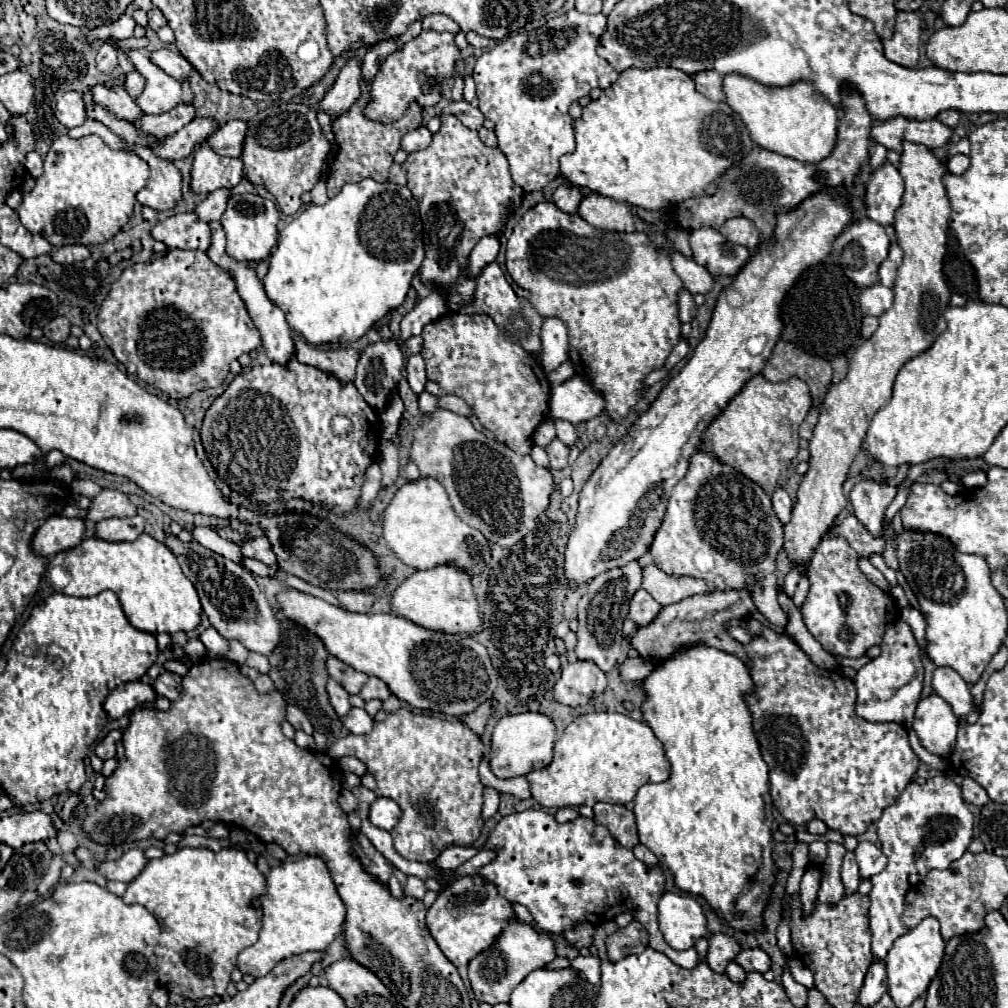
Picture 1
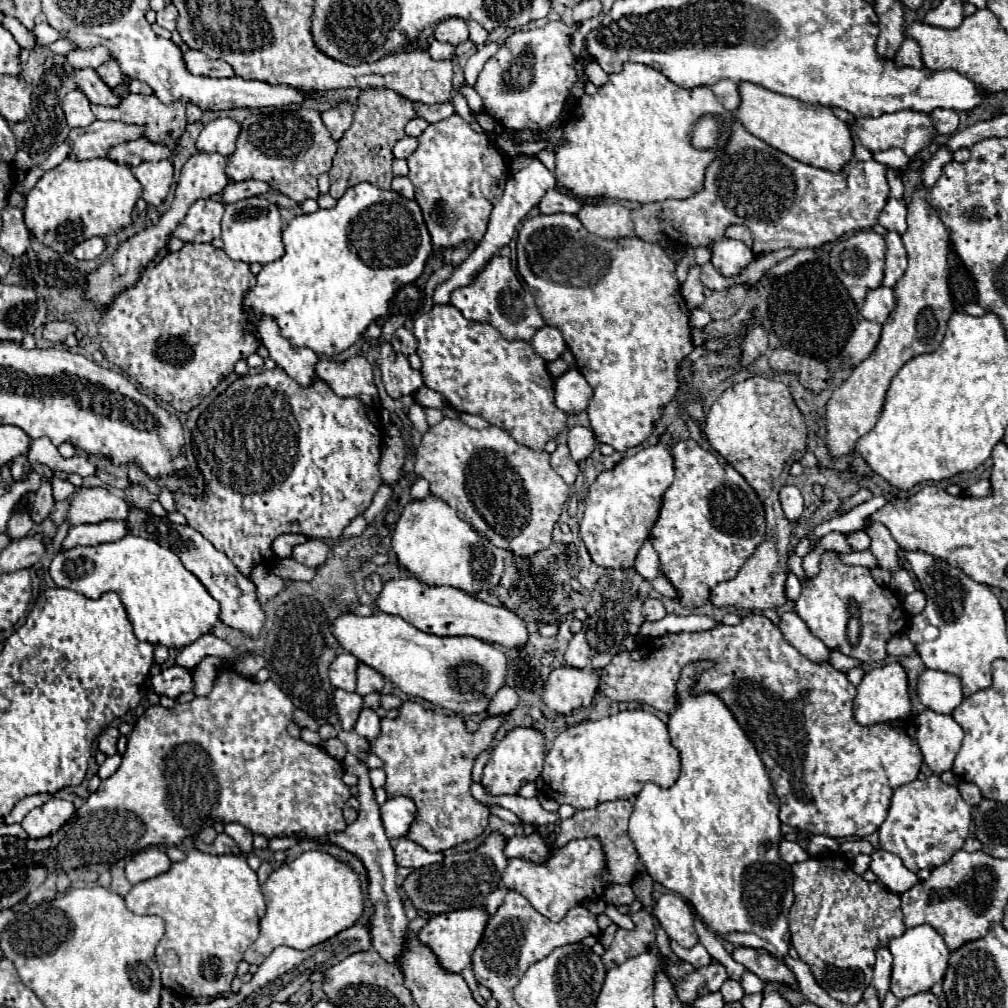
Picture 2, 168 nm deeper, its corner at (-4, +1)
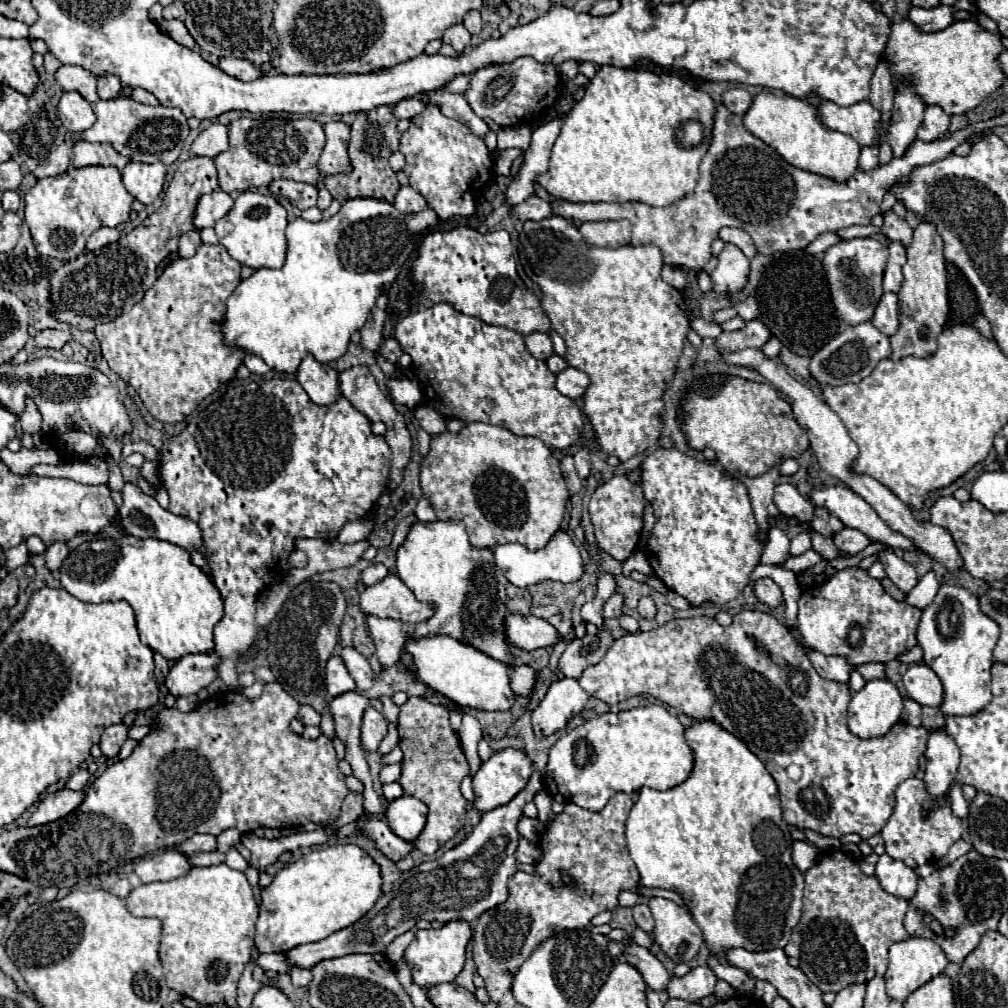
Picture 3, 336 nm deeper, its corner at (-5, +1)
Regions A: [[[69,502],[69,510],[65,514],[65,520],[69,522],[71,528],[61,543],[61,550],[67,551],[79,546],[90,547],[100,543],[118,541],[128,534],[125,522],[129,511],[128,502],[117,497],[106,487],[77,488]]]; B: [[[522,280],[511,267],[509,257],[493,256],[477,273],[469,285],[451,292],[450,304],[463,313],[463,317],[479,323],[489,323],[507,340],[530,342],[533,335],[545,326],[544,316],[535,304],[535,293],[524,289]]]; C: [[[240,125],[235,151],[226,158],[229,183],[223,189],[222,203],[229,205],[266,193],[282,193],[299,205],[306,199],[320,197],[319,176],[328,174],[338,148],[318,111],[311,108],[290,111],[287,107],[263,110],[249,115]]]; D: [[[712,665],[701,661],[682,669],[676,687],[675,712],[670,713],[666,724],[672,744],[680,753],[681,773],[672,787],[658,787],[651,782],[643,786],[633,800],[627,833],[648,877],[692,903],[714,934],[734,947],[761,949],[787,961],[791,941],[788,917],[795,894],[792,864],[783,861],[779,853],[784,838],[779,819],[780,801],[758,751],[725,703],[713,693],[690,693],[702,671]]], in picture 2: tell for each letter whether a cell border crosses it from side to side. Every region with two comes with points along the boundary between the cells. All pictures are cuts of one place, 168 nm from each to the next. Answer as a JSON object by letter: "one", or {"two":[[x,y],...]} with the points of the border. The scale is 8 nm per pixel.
{"A":{"two":[[124,520],[108,519],[94,523],[75,524],[71,527]]},"B":"one","C":{"two":[[229,180],[258,179],[266,181],[280,192]]},"D":"one"}

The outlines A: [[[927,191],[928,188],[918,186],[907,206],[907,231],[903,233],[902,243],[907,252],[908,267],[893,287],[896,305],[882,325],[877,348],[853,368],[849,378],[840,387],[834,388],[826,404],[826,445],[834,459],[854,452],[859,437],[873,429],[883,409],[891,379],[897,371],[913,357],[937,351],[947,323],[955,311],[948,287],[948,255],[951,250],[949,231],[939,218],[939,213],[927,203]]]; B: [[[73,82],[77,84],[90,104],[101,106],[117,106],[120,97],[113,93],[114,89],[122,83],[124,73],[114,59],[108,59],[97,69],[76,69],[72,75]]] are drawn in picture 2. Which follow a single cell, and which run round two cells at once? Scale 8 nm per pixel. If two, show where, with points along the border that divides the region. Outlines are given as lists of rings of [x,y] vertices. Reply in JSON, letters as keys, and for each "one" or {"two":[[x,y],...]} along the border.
{"A":"one","B":{"two":[[96,69],[95,72],[98,76],[112,90]]}}

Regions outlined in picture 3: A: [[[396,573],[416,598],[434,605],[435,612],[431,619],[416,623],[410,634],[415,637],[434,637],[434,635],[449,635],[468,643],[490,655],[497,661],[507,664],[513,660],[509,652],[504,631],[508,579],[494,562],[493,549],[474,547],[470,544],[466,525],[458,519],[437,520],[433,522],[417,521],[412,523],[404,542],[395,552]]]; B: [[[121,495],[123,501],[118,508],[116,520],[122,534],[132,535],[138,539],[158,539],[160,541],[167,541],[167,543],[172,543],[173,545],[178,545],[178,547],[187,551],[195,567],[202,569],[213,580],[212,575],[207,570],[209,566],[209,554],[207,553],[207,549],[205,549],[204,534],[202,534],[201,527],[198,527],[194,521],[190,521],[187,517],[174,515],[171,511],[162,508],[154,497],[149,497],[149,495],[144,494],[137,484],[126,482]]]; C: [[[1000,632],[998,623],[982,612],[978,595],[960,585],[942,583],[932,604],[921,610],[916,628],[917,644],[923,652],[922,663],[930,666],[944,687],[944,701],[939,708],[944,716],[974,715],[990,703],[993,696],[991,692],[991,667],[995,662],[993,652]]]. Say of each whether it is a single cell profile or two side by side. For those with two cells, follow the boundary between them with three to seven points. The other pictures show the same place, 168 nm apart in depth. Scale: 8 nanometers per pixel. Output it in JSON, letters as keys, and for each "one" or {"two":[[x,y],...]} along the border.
{"A":"one","B":"one","C":"one"}

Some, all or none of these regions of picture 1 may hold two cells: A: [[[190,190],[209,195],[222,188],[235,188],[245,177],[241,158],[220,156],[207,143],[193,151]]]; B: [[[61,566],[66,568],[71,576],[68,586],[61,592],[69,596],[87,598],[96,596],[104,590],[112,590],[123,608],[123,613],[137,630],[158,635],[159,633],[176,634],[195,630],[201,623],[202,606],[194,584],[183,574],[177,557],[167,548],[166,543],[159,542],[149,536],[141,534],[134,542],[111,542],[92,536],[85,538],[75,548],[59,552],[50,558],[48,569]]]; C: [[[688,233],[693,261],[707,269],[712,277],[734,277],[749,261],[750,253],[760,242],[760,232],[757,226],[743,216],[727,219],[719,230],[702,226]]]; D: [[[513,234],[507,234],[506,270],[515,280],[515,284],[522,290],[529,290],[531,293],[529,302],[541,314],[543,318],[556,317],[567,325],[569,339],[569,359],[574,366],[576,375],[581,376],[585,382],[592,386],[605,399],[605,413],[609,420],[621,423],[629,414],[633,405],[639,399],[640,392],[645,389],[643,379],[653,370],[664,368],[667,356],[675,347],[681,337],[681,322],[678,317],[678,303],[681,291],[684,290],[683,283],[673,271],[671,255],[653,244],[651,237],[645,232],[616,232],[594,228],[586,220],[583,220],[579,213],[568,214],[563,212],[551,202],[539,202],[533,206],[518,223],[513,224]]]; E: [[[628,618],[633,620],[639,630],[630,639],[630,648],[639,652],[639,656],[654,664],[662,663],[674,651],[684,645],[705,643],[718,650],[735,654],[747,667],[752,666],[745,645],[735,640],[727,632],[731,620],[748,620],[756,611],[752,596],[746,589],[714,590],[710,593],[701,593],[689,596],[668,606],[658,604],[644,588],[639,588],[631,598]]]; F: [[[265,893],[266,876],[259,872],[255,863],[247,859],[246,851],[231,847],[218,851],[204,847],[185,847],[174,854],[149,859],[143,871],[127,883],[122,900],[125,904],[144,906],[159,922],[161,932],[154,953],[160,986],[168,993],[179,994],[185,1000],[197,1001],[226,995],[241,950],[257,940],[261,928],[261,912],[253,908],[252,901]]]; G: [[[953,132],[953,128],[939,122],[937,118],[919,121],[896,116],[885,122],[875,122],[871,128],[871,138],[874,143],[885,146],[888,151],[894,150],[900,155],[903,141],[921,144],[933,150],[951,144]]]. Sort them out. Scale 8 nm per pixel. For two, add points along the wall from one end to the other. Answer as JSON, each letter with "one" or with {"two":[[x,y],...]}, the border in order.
{"A":"one","B":"one","C":{"two":[[718,230],[731,242],[744,245],[751,251]]},"D":"one","E":{"two":[[661,606],[652,620],[639,627]]},"F":"one","G":"one"}

